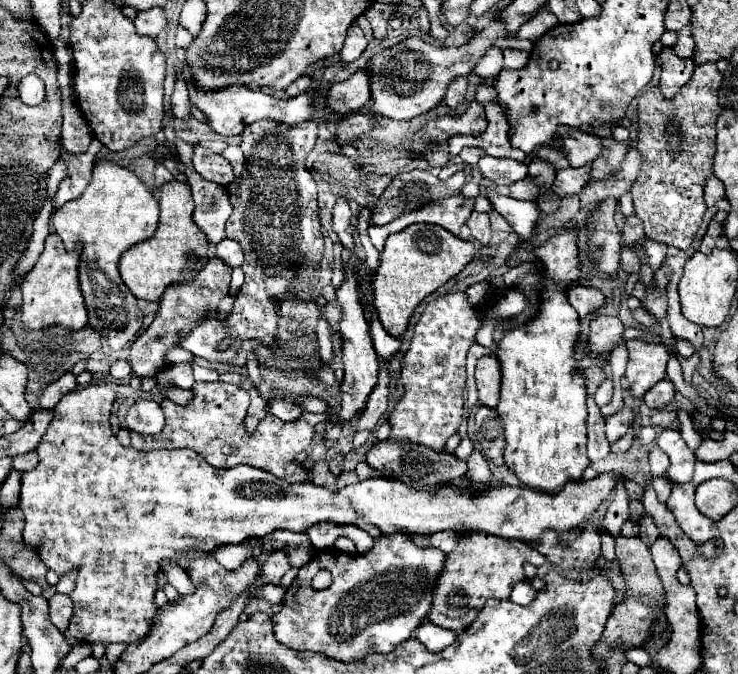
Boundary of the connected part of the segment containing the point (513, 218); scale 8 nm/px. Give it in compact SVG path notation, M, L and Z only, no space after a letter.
M495 185L485 187L485 197L489 199L491 207L509 221L509 225L515 229L515 233L521 239L531 237L531 233L539 221L539 209L533 201L517 201L517 199L505 197L497 191Z

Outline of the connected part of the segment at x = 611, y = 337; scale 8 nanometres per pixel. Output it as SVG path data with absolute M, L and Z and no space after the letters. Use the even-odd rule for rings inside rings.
M599 317L591 321L589 353L593 357L609 357L613 347L621 341L623 325L617 317Z

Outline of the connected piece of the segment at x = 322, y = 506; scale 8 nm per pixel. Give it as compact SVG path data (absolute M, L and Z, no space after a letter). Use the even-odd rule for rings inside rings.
M101 383L101 385L87 385L83 389L77 389L77 391L71 391L71 393L63 395L63 399L55 405L55 409L53 409L53 421L49 423L49 429L47 429L47 433L43 435L43 439L41 439L41 443L37 447L37 453L39 453L37 467L31 469L31 471L27 471L27 473L23 473L23 477L21 477L19 507L25 513L25 529L23 529L25 545L33 547L41 555L41 561L51 571L55 571L57 575L63 575L63 573L67 573L71 569L77 569L77 585L75 585L73 593L69 595L71 601L73 601L73 617L69 621L69 629L65 631L65 639L69 641L69 645L73 645L73 643L105 643L105 645L107 643L133 643L133 641L145 637L147 631L151 629L153 617L157 613L157 605L153 607L153 597L155 597L155 593L159 589L159 585L157 585L157 573L161 573L161 565L165 561L175 563L177 561L177 553L183 553L183 551L203 551L203 553L209 553L209 551L215 551L221 545L237 545L237 543L243 543L245 539L253 539L253 537L261 539L261 537L273 533L275 529L287 529L287 531L305 533L311 525L317 525L317 523L323 523L323 521L331 521L331 523L337 523L337 525L355 525L355 527L367 531L371 537L381 537L381 535L391 535L391 533L433 535L433 533L445 531L445 529L453 529L457 533L465 531L465 529L467 531L485 531L485 533L491 533L491 535L497 535L497 537L503 537L503 539L539 539L545 531L557 531L559 535L565 535L571 529L579 529L585 521L591 519L591 515L597 511L597 507L615 489L617 479L619 479L617 473L601 473L601 475L597 475L591 481L565 483L565 487L557 495L547 495L547 493L537 491L537 489L511 487L511 485L503 485L501 483L497 487L481 491L477 495L477 499L475 499L475 497L469 497L469 491L461 491L461 489L453 489L453 487L439 487L437 491L431 491L431 489L417 491L413 487L407 487L401 481L377 477L377 479L353 483L353 485L349 485L349 487L333 493L333 491L329 491L325 487L319 487L319 485L313 485L309 481L307 483L295 483L295 485L291 485L291 483L285 483L285 481L277 479L271 473L265 473L261 469L253 469L249 465L237 465L233 469L215 469L201 455L197 455L191 449L173 449L173 451L157 449L157 451L145 453L145 451L137 451L133 447L123 447L117 441L117 437L113 435L111 425L109 425L109 415L111 415L113 401L115 401L115 393L105 383Z

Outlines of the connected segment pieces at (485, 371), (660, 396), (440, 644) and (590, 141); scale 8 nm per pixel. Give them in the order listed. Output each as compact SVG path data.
M487 355L477 361L475 381L479 391L479 401L487 407L497 407L499 387L501 387L501 369L495 355Z
M663 379L659 381L657 385L653 385L645 395L643 395L643 403L649 407L649 409L663 409L667 403L673 401L673 393L675 393L675 387L671 381Z
M425 621L417 631L415 631L415 639L419 639L429 651L441 651L443 647L449 647L453 643L453 639L457 639L457 635L453 631L441 629L429 621Z
M561 125L557 127L555 135L559 137L559 145L565 149L565 159L571 167L581 167L587 161L593 161L601 153L601 139L595 135L587 135L579 129L571 129Z

